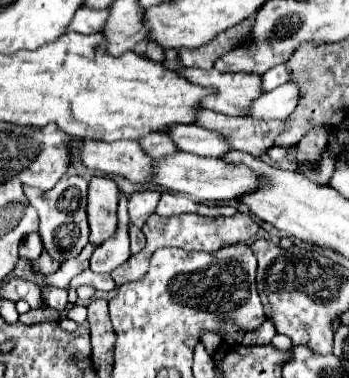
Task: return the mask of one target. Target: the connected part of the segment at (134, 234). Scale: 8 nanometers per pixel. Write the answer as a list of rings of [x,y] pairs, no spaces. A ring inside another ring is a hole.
[[[131,225],[131,227],[129,227],[129,237],[131,237],[131,253],[141,251],[141,247],[145,245],[145,235],[143,235],[143,231]]]

